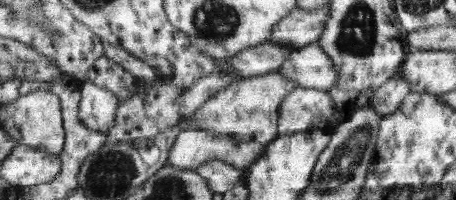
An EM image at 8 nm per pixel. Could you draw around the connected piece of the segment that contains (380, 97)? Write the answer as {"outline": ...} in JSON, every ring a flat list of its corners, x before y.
{"outline":[[398,74,397,77,389,78,389,81,375,89,369,105,375,113,384,116,393,113,409,92,408,81]]}

